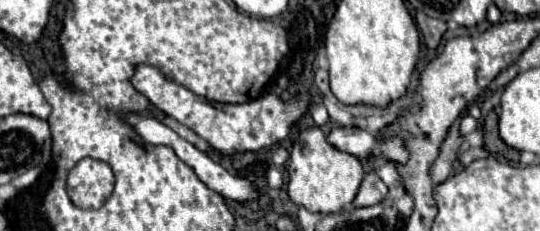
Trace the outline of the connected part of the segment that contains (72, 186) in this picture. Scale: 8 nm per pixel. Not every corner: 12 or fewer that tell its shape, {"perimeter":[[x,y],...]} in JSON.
{"perimeter":[[84,158],[68,174],[68,196],[80,208],[100,208],[114,174]]}

